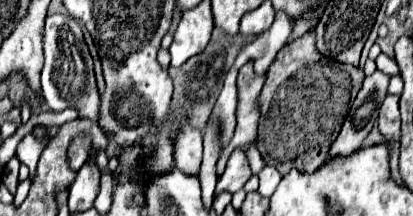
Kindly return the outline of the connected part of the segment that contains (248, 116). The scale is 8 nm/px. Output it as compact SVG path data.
M254 75L252 79L248 79L248 85L244 85L244 89L240 89L234 137L230 139L230 143L220 153L220 159L216 163L216 177L220 177L224 173L226 161L234 149L246 151L256 141L258 119L260 119L258 97L260 97L260 89L262 89L264 81L266 81L266 75Z

